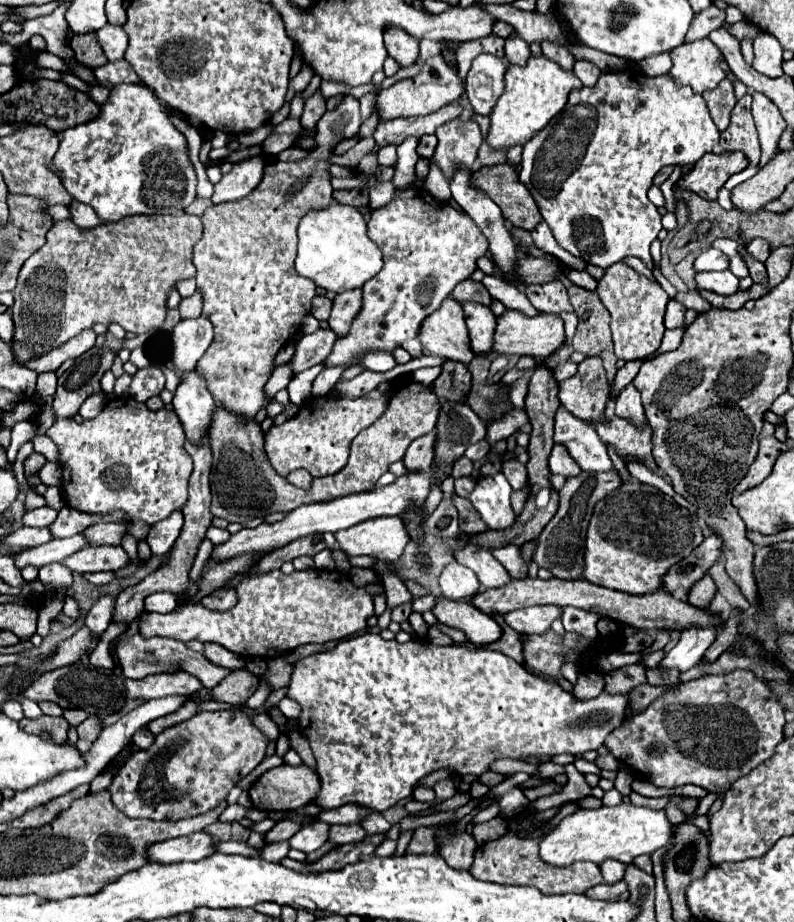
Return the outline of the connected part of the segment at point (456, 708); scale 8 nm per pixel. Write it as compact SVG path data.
M362 633L362 635L342 639L330 651L314 653L310 657L300 659L294 665L294 673L292 673L292 681L288 685L286 697L300 703L302 713L298 717L298 731L304 733L304 737L308 737L312 753L316 757L316 771L320 775L322 789L316 795L314 803L322 809L334 809L334 807L354 803L354 805L360 805L360 807L366 807L366 809L372 809L372 811L380 811L380 813L394 807L398 801L410 797L414 785L436 769L450 767L456 777L462 777L462 775L468 775L468 773L482 775L484 771L490 769L490 765L494 761L504 759L504 757L522 761L528 755L534 755L534 757L560 755L560 753L582 755L590 749L600 749L604 739L608 737L608 733L612 733L612 729L616 729L622 723L624 707L626 707L626 701L628 701L626 695L608 695L608 693L600 693L598 697L588 699L588 701L578 701L578 699L574 699L574 695L564 691L558 683L546 681L542 677L536 677L536 675L528 673L522 665L518 665L514 659L506 657L500 651L464 649L464 647L456 647L456 645L438 647L438 645L432 645L432 643L418 643L418 641L398 643L398 641L386 641L376 633Z

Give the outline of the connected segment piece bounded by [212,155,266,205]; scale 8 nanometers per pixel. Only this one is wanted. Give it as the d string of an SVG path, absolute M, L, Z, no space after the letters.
M262 155L236 163L232 167L232 171L228 175L224 175L218 185L214 185L212 203L218 205L218 203L226 203L226 201L236 201L236 199L248 195L260 183L264 165L266 165L266 159Z

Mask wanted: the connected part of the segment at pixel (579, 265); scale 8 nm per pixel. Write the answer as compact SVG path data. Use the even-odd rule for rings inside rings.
M544 221L532 231L532 239L534 239L534 245L536 245L540 251L544 251L546 255L554 255L554 257L558 257L560 261L564 261L566 265L572 265L572 267L576 267L576 269L580 269L580 271L586 267L584 261L574 259L570 253L566 253L564 249L560 249L560 245L556 245L556 239L552 237L552 231L548 229L548 225L544 225Z

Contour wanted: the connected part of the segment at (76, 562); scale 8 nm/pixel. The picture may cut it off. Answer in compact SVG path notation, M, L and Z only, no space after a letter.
M88 545L80 553L66 557L64 565L78 573L96 573L96 571L118 571L130 565L128 553L118 545Z

